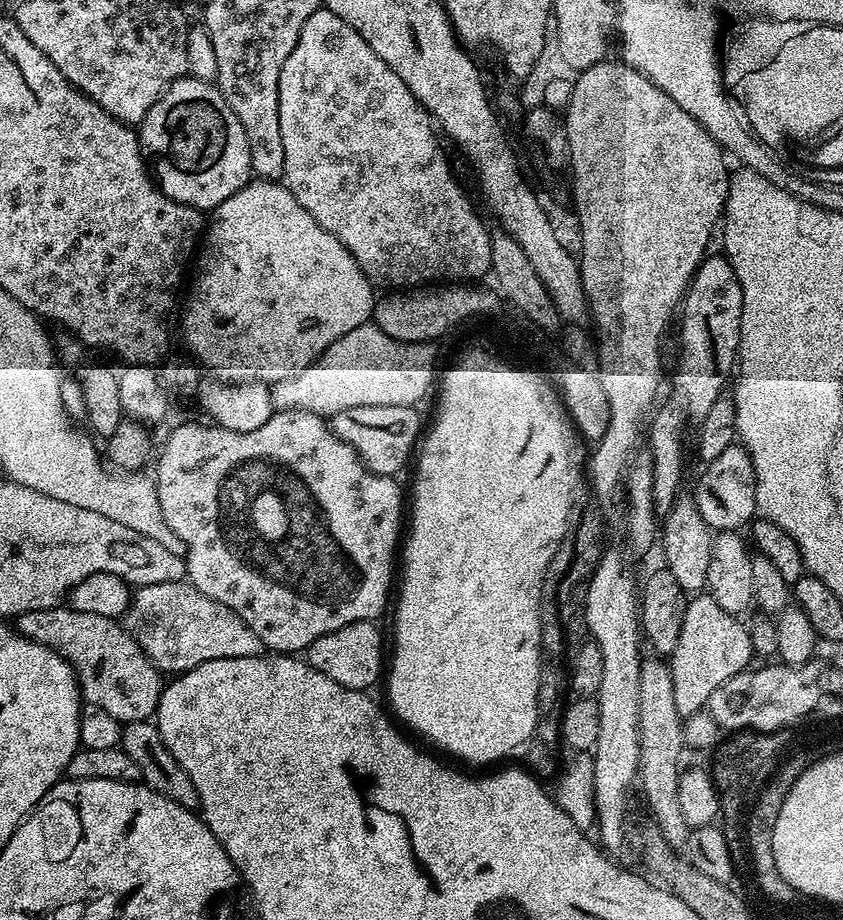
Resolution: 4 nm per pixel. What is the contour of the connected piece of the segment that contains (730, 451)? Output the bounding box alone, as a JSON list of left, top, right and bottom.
[694,443,757,532]

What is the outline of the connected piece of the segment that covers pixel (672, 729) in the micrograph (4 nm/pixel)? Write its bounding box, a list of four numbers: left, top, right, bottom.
[638,659,690,850]

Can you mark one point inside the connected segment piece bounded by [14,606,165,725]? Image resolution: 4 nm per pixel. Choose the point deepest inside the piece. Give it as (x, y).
(113, 672)

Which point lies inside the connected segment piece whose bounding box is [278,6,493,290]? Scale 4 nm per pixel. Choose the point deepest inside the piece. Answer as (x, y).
(362, 158)

